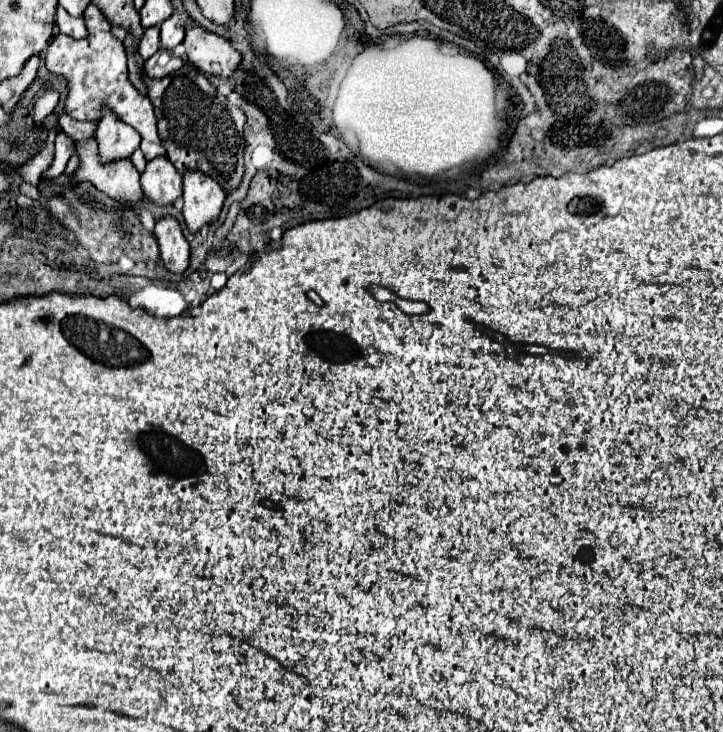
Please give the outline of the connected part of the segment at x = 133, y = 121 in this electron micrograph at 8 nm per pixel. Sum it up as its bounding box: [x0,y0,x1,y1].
[46,5,166,161]

